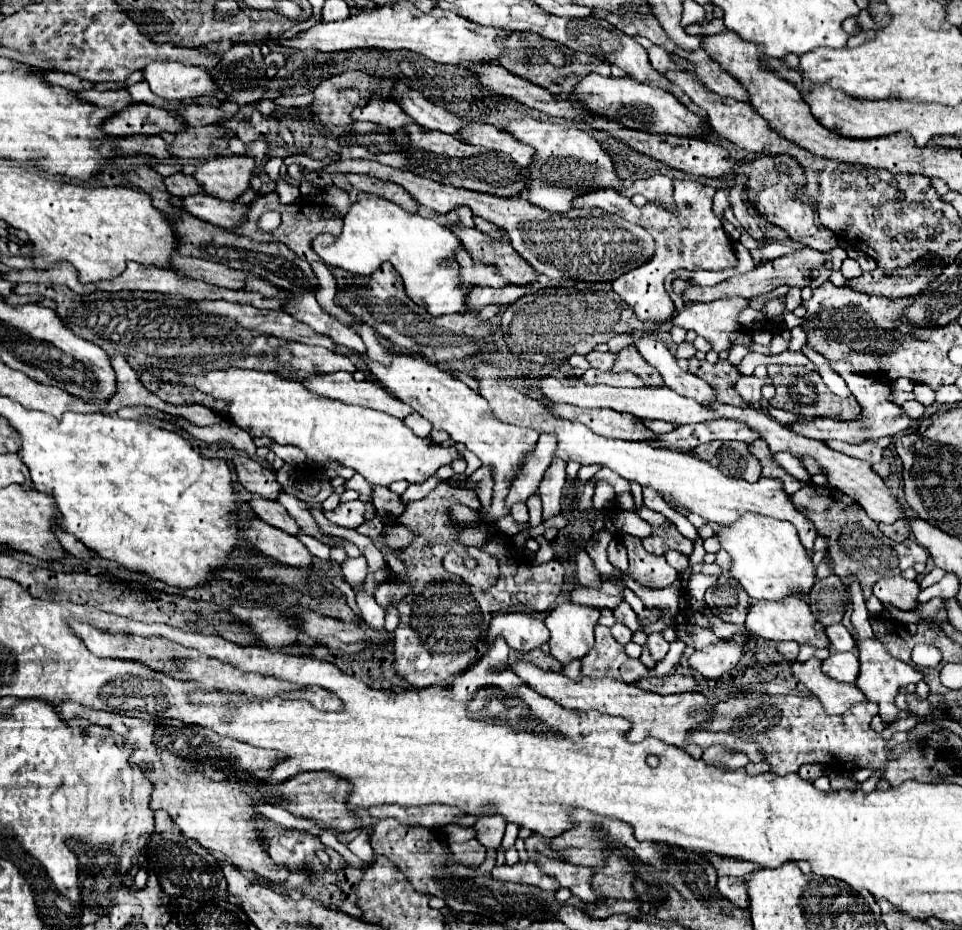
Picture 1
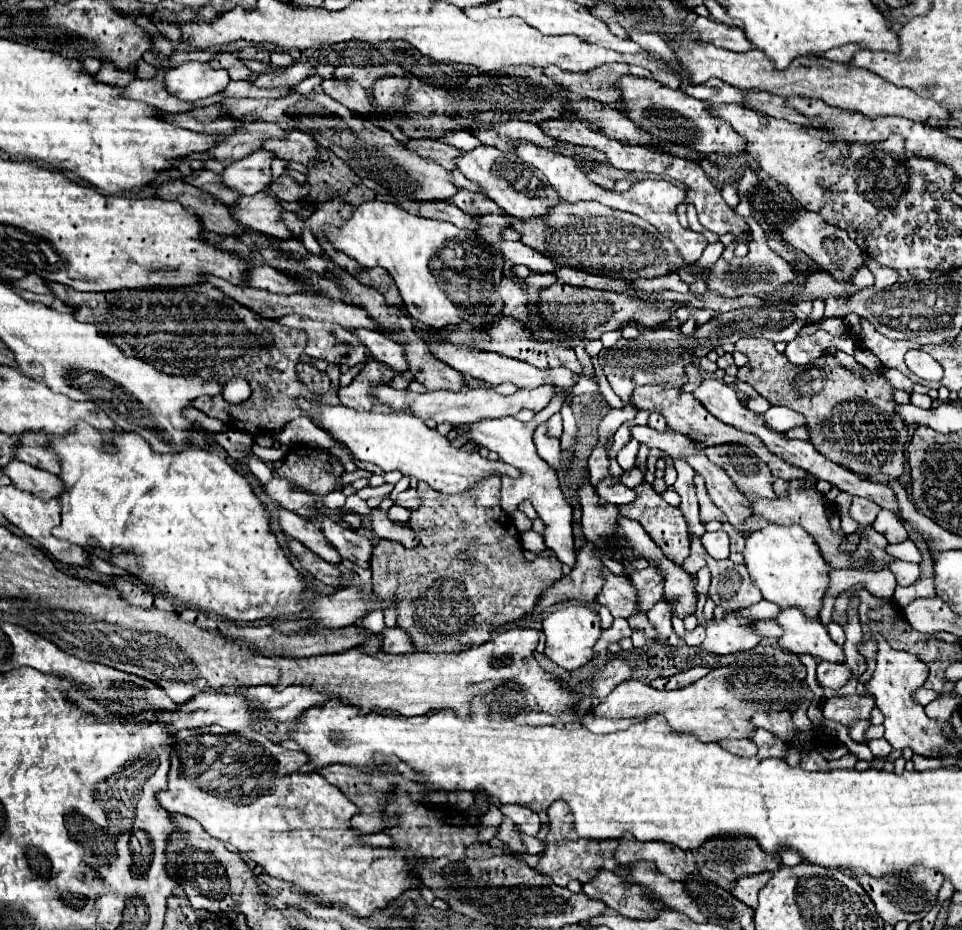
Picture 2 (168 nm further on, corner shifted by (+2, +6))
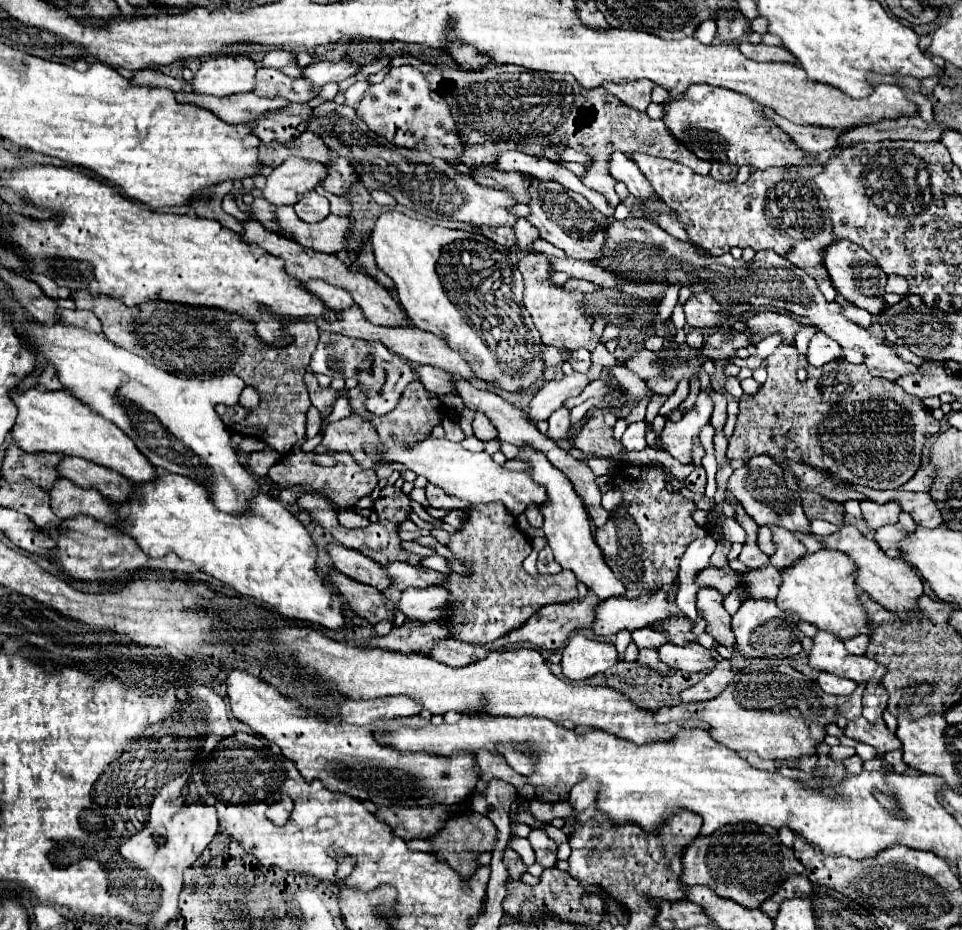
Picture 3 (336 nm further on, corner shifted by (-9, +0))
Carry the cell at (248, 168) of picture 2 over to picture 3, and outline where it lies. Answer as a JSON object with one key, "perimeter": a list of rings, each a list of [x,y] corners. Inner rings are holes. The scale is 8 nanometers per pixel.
{"perimeter":[[[286,159],[282,165],[272,169],[262,189],[262,197],[272,203],[296,203],[306,191],[314,189],[324,179],[326,169],[322,163],[306,159]]]}

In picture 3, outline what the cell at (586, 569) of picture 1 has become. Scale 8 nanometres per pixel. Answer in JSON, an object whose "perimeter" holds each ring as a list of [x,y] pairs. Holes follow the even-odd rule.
{"perimeter":[[[666,617],[666,619],[660,619],[660,621],[654,621],[650,625],[654,631],[660,631],[660,633],[666,633],[666,637],[670,641],[674,641],[676,645],[686,645],[690,641],[696,641],[696,635],[692,633],[692,623],[688,623],[688,619],[684,617]]]}

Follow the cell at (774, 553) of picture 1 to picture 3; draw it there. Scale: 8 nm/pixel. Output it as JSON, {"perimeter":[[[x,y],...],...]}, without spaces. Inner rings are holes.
{"perimeter":[[[820,549],[796,559],[790,567],[782,569],[782,583],[776,597],[776,605],[782,611],[796,613],[802,621],[816,625],[836,637],[850,639],[858,633],[870,633],[868,617],[858,603],[858,589],[854,583],[856,565],[836,549]]]}

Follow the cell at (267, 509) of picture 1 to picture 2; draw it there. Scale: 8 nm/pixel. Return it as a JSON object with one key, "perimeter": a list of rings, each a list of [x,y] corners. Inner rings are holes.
{"perimeter":[[[279,509],[279,523],[281,523],[281,529],[285,531],[285,535],[303,543],[307,549],[311,549],[315,555],[319,555],[327,563],[333,563],[333,565],[341,563],[337,549],[333,549],[329,545],[329,541],[325,541],[321,529],[313,521],[305,519],[301,515],[295,515],[291,511]]]}

